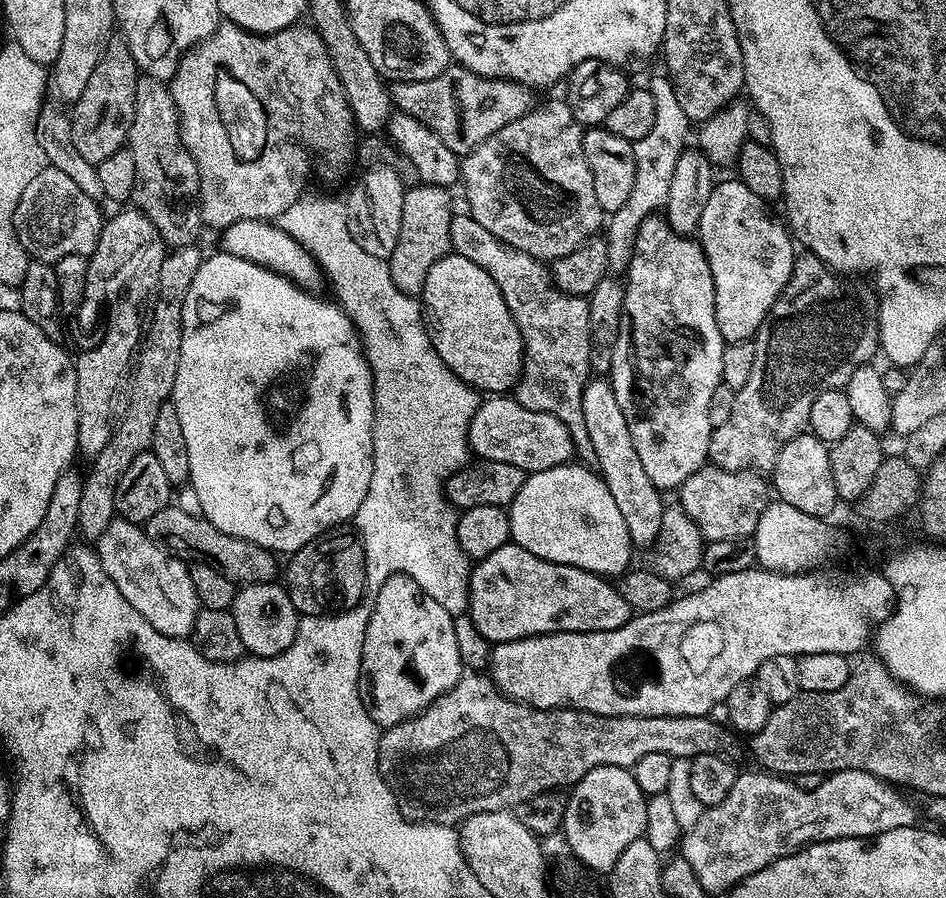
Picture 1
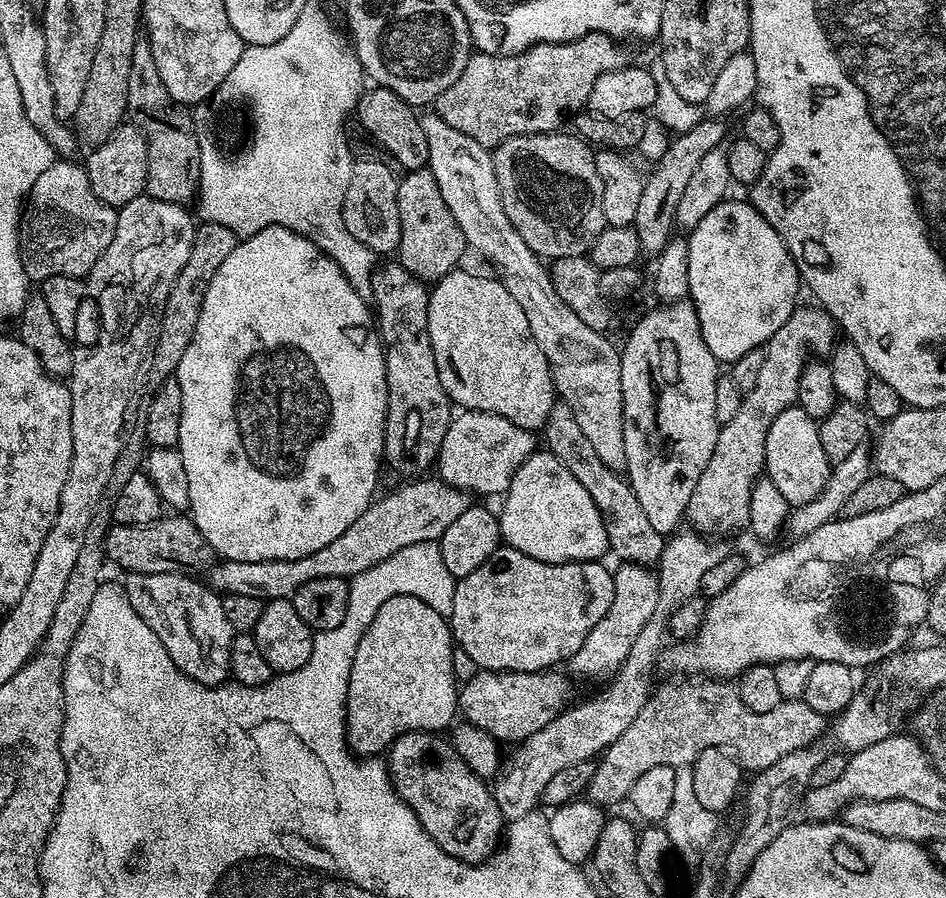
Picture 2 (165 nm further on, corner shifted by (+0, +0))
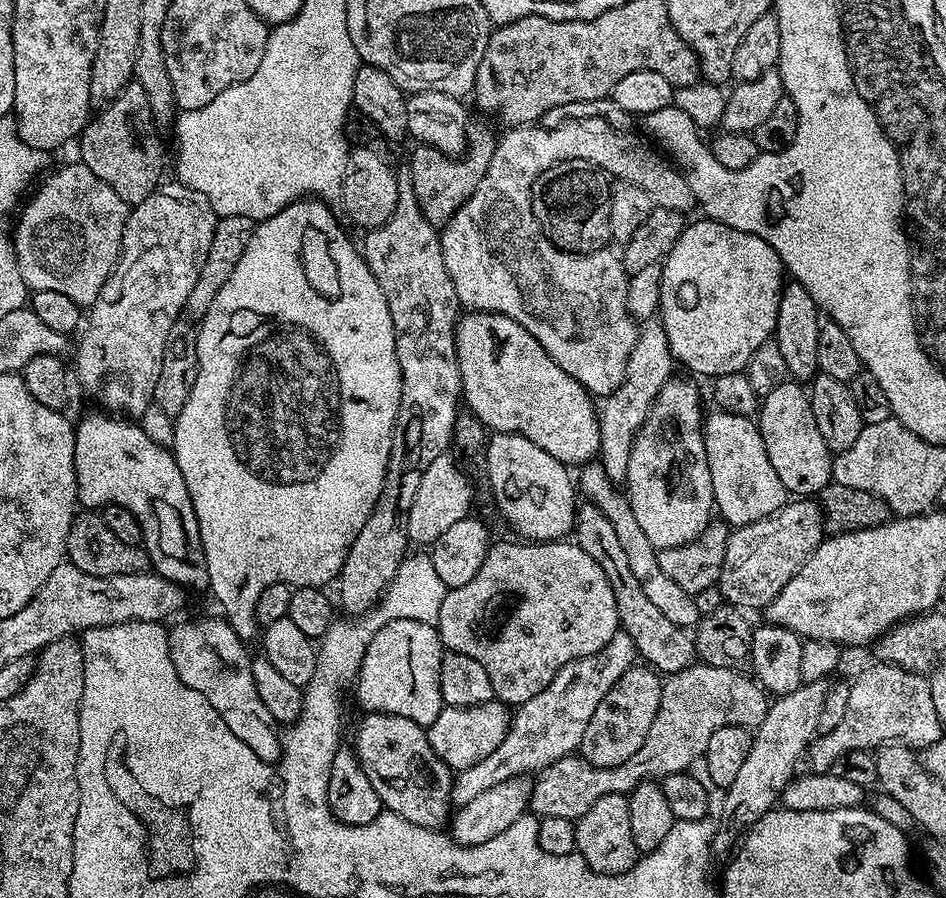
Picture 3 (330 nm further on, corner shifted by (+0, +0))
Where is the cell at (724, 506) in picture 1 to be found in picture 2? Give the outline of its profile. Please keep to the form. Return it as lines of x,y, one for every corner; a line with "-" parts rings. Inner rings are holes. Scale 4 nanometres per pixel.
677,530
667,537
656,572
658,606
654,606
650,622
642,626
638,638
634,638
634,646
630,646
630,654
611,677
612,685
581,704
573,703
565,707
554,718
554,722
542,726
538,734
530,734
530,738
522,741
517,747
520,749
509,760
507,757
495,781
497,784
494,784
494,795
505,821
511,822
530,814
541,803
546,786
550,783
550,778
554,778
554,774
560,773
565,766
574,766
574,762
596,760
630,727
630,722
638,718
642,706
646,706
654,691
652,671
656,668
656,659
665,655
670,644
668,623
674,610
678,610
682,602
697,596
706,570
711,570
717,562
722,562
722,558
730,554
730,548
726,545
711,544
708,541
711,539
695,530
684,531

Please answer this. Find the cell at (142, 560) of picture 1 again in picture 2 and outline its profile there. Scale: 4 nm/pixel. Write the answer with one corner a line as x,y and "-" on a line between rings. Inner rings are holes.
129,572
123,577
124,593
138,610
142,622
158,634
162,646
171,654
174,666
182,670
190,678
194,678
203,684
213,686
223,684
230,676
230,646
234,629
226,618
226,610
222,610
222,599
207,583
201,582
191,575
182,572
167,572
166,574
146,574
145,572

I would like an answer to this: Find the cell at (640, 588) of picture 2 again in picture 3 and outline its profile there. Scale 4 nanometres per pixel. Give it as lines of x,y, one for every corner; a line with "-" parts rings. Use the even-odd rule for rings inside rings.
618,630
606,646
597,652
595,656
583,656
558,670
546,690
542,694
534,694
530,702
519,705
515,709
512,725
508,728
506,738
502,738
502,743
498,745
498,750
494,754
486,754
478,766
470,766
465,772
459,773
452,784
452,803
459,806
468,804
470,798
478,798
482,790
490,790
490,786
498,786
498,782
506,782
515,776
528,776
529,774
539,774
554,762
562,758
573,755
579,749
582,742
582,733
586,730
590,718
594,718
594,710
598,710
598,702
610,694
610,690
626,674
626,670
637,663
638,653
632,639
623,630

